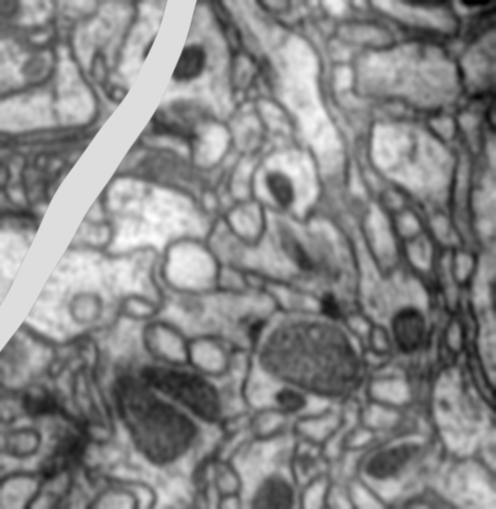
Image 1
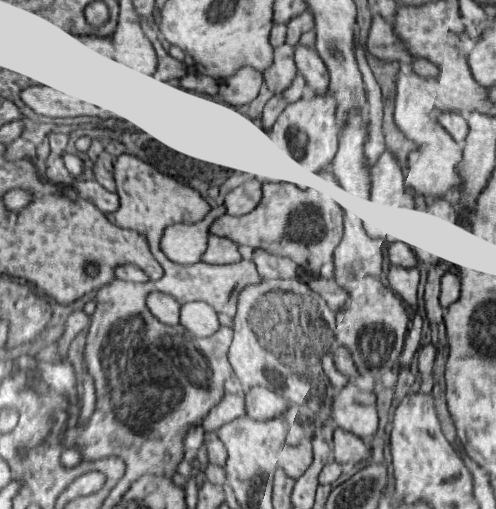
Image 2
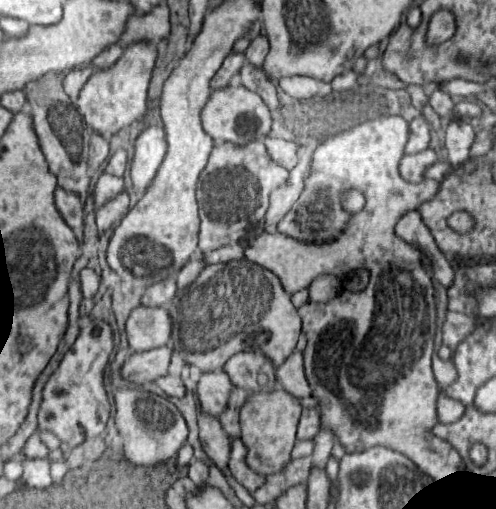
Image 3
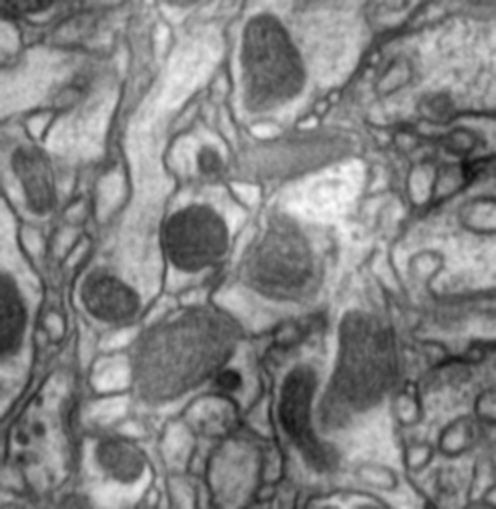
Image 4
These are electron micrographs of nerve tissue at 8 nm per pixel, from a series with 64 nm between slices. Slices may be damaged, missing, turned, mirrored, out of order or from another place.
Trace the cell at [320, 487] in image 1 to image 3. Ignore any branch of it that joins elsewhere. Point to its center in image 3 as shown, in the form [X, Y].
[245, 497]

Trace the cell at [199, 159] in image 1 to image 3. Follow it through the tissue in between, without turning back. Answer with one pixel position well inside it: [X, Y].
[300, 87]

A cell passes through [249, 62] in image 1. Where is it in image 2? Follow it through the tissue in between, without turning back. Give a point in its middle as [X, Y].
[287, 4]

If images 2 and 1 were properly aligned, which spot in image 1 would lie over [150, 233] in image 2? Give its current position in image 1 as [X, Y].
[151, 256]

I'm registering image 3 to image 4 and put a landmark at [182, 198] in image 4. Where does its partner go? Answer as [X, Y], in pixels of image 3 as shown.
[217, 155]

